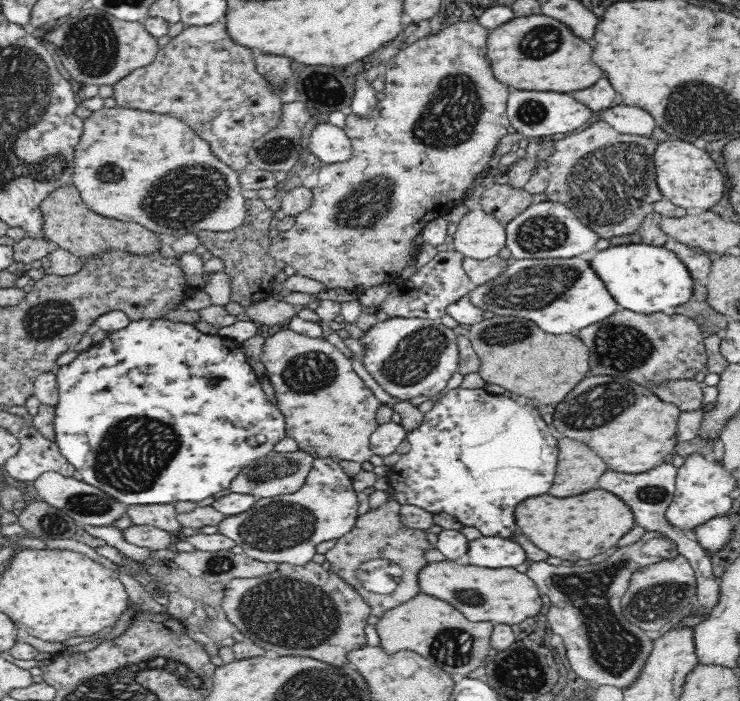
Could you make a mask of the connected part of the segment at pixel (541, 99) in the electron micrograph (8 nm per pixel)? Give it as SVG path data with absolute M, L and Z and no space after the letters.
M510 87L509 91L508 100L506 100L506 118L518 134L525 136L525 139L550 137L553 134L565 135L566 132L573 133L581 130L597 118L597 114L593 110L577 101L571 93L518 90L514 87Z

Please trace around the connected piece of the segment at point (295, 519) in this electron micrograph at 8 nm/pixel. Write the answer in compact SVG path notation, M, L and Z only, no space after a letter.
M317 458L298 492L259 498L250 510L225 516L217 524L217 532L230 538L251 559L304 566L316 554L316 546L337 540L354 528L359 517L356 493L352 479L334 459Z

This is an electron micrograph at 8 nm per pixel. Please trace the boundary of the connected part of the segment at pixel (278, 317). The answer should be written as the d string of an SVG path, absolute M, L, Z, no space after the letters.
M273 295L261 302L252 303L244 309L244 319L270 328L284 327L297 315L292 304L274 298Z

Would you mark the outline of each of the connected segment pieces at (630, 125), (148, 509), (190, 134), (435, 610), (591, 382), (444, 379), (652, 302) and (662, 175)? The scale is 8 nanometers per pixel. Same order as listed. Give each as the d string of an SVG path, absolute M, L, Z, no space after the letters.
M614 106L602 111L599 118L619 133L629 135L650 136L656 128L656 120L646 110L636 106Z
M173 503L128 505L127 513L134 525L150 525L163 531L183 528L176 518L177 512Z
M102 107L98 111L91 112L90 116L83 120L82 134L78 144L74 146L74 174L72 184L78 189L86 206L94 213L129 223L145 226L148 230L158 234L173 234L176 237L186 234L195 234L198 231L226 232L234 230L243 223L246 218L246 199L240 192L241 184L239 175L228 164L222 162L213 152L209 142L194 132L184 121L170 115L146 112L138 109L116 107Z
M422 592L408 602L387 610L375 624L380 646L386 653L418 652L449 675L465 676L485 664L493 653L490 646L492 628L493 623L466 620L452 605Z
M589 374L555 406L553 424L558 432L584 442L598 452L610 470L638 474L664 464L678 444L680 408L662 400L650 388L623 376Z
M394 316L377 322L362 338L356 340L364 347L364 354L358 356L364 368L386 393L400 402L438 395L446 388L454 372L458 371L457 336L440 319Z
M642 242L610 245L598 250L588 262L620 309L642 314L670 312L685 304L693 294L694 282L685 264L677 254L661 245Z
M669 140L658 143L654 153L654 164L656 171L656 184L662 193L663 198L673 202L676 206L689 211L707 211L714 204L720 202L724 196L724 176L716 168L716 164L704 149L697 148L694 143L680 142L680 140Z

